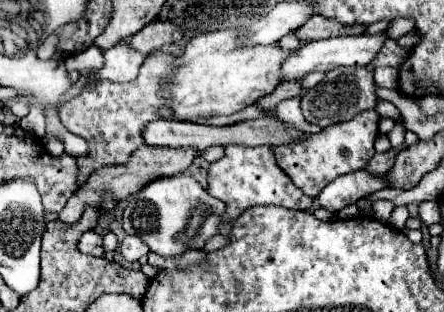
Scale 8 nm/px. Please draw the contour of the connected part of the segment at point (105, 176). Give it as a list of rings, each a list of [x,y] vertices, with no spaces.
[[[145,145],[145,147],[137,149],[137,153],[133,153],[133,157],[125,165],[111,165],[111,167],[97,169],[85,181],[85,185],[81,185],[73,193],[73,197],[61,209],[59,221],[67,223],[67,225],[75,225],[81,219],[85,207],[93,205],[95,209],[101,209],[101,203],[105,201],[107,195],[109,195],[109,199],[113,199],[115,203],[119,203],[119,201],[125,201],[125,199],[137,195],[143,185],[149,185],[155,179],[179,175],[179,173],[183,173],[191,165],[191,161],[195,159],[195,155],[197,155],[197,149],[169,149],[169,147],[149,147],[149,145]]]

